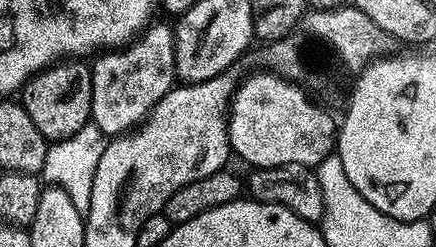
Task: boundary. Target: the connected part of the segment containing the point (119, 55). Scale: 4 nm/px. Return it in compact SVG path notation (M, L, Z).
M151 22L140 37L117 48L106 49L90 67L92 113L90 118L102 134L119 137L146 122L155 105L176 85L176 53L173 26Z

